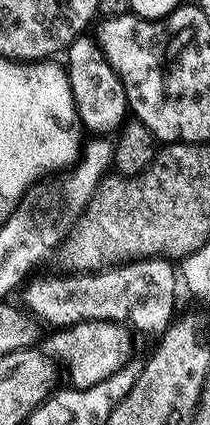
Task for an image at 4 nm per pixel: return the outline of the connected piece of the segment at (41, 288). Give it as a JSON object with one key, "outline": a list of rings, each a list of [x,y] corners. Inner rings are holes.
{"outline":[[[161,257],[131,259],[126,263],[95,271],[99,273],[79,273],[76,277],[51,277],[48,281],[32,280],[26,286],[26,308],[32,314],[51,313],[54,309],[75,309],[76,322],[128,321],[136,334],[166,333],[167,326],[176,316],[175,288],[180,288],[181,285],[176,266],[174,269],[170,260]]]}

